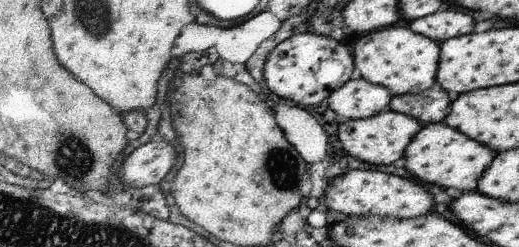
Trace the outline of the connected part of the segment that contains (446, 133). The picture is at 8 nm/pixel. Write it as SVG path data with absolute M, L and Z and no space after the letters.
M431 123L423 126L415 139L407 146L405 168L413 178L429 186L440 186L441 189L458 188L475 191L487 168L495 160L496 152L479 141L452 129L445 123Z

